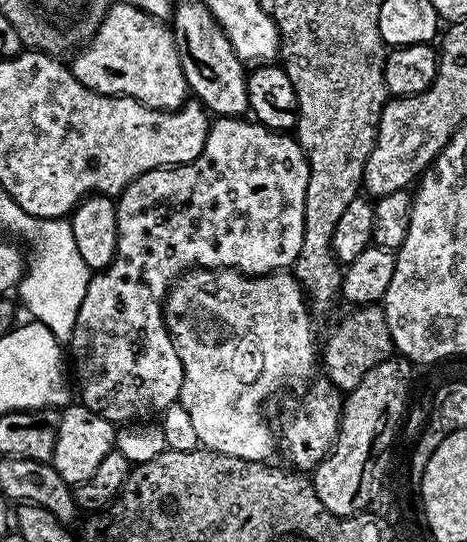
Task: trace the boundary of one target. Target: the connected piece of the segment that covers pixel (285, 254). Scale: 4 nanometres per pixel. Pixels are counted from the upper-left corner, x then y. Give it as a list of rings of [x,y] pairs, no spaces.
[[[216,117],[210,123],[205,148],[192,162],[184,166],[163,166],[160,170],[150,170],[137,180],[133,180],[117,198],[117,252],[115,259],[105,269],[92,273],[89,284],[85,288],[85,300],[81,300],[81,308],[77,312],[77,324],[73,328],[73,336],[69,343],[69,358],[75,361],[75,374],[79,377],[79,390],[83,393],[82,405],[88,406],[113,424],[131,424],[136,420],[147,420],[150,414],[162,415],[170,406],[176,405],[183,383],[183,364],[179,350],[167,331],[167,321],[163,319],[163,303],[167,300],[167,292],[171,283],[180,274],[202,268],[205,270],[239,270],[243,274],[258,276],[286,271],[294,267],[303,243],[305,228],[305,188],[309,184],[309,164],[298,141],[290,133],[271,130],[260,122],[248,120],[246,117]]]

